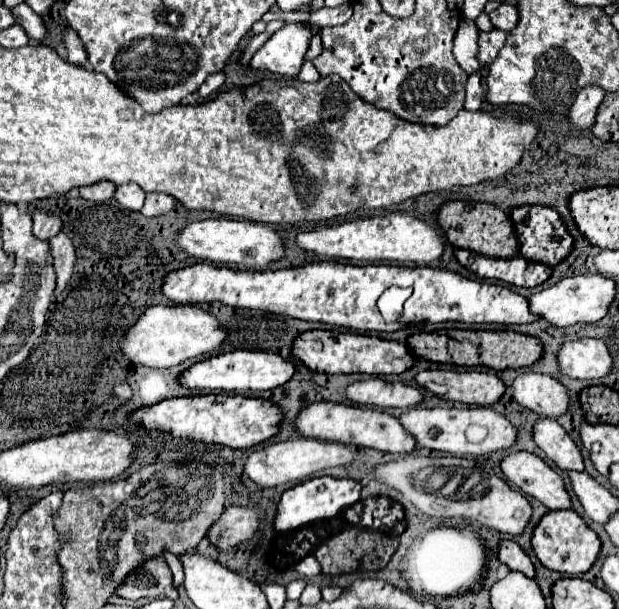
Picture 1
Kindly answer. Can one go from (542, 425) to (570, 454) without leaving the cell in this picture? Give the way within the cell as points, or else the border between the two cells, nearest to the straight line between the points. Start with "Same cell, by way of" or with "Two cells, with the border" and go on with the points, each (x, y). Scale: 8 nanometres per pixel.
Same cell, by way of (553, 444)

